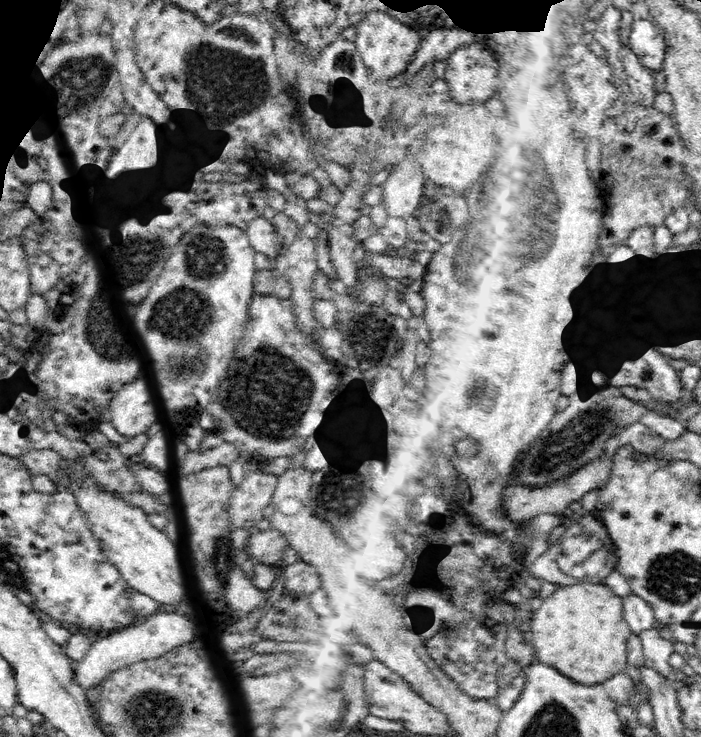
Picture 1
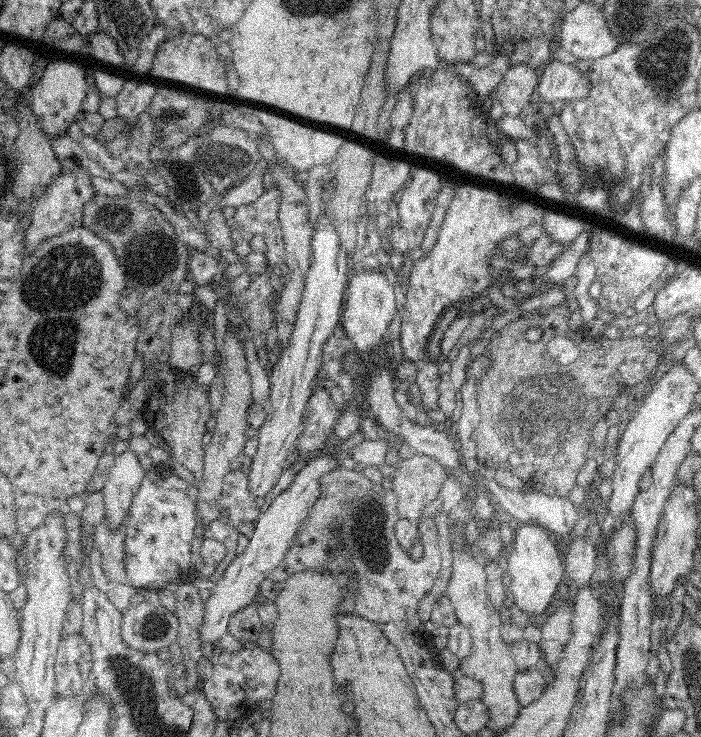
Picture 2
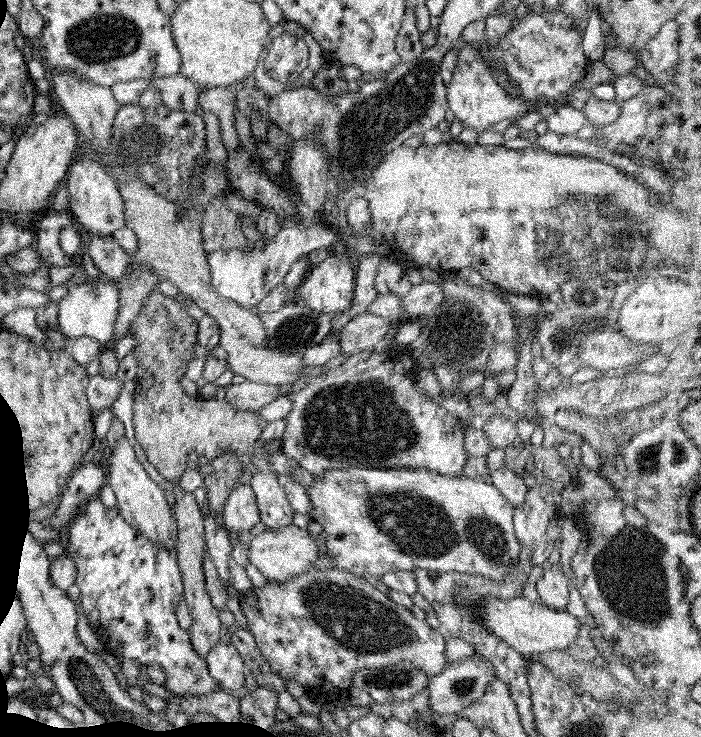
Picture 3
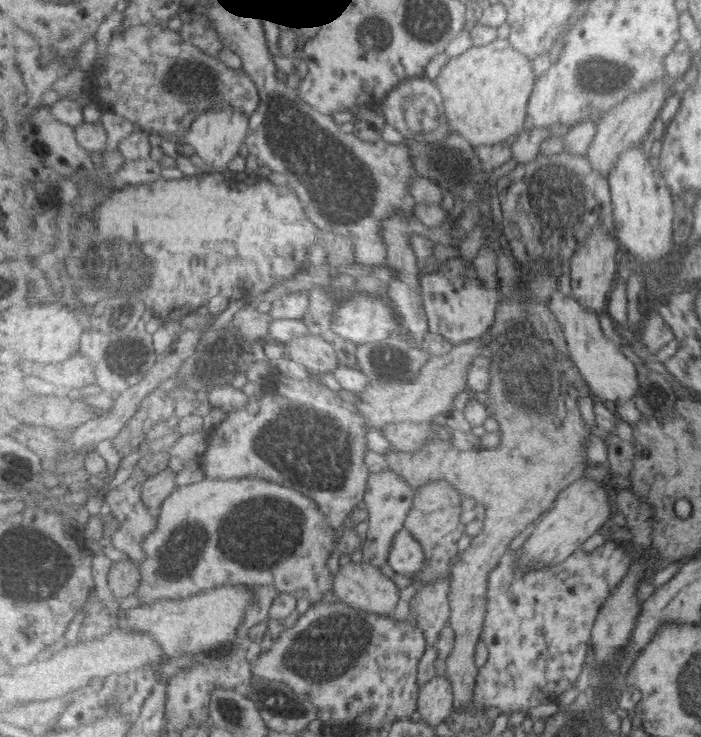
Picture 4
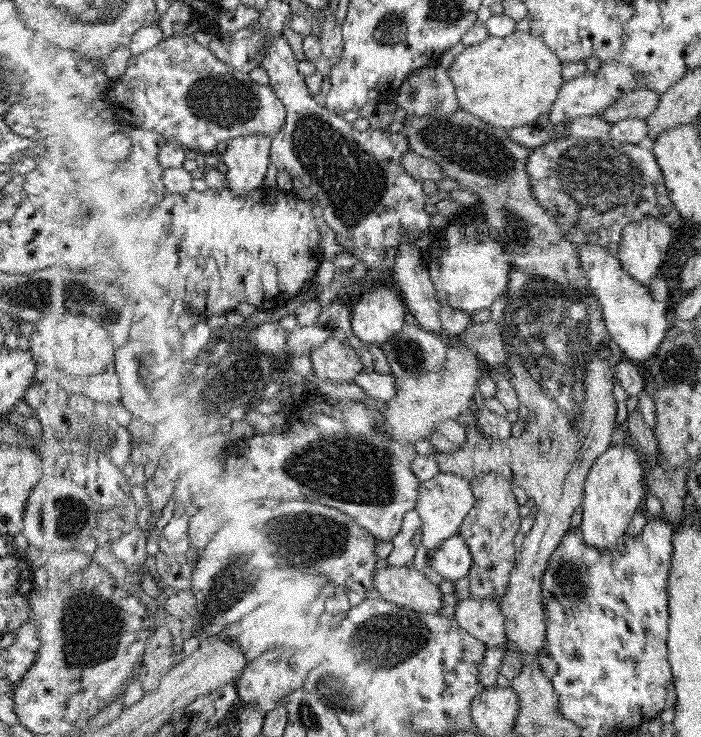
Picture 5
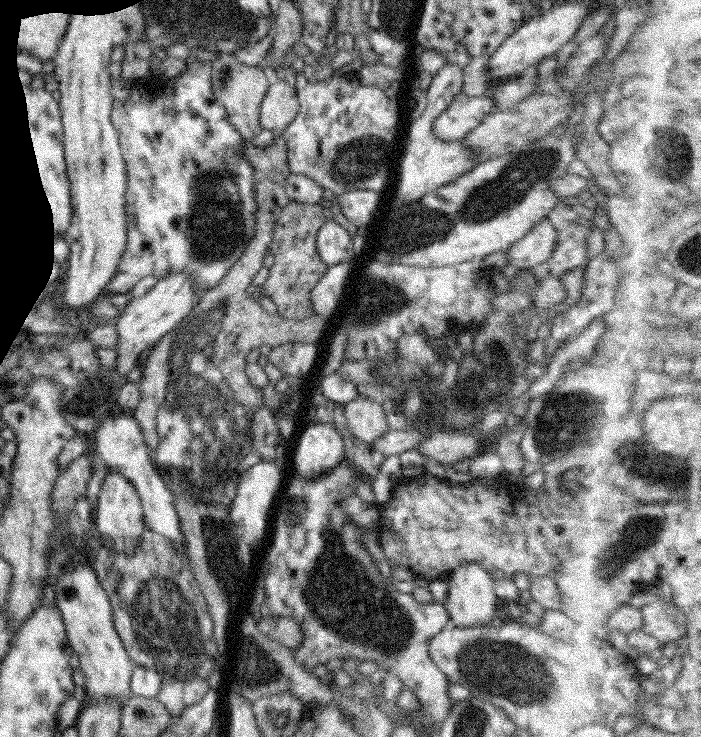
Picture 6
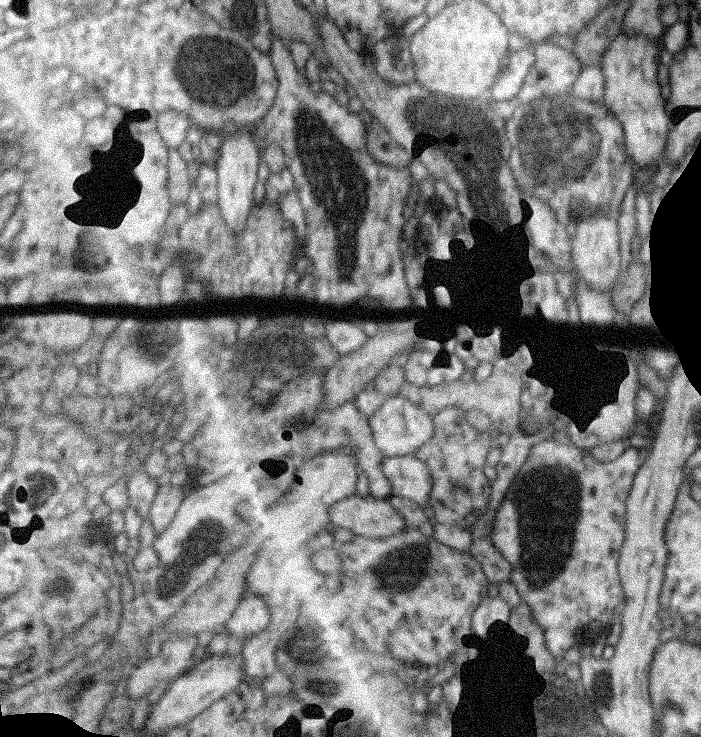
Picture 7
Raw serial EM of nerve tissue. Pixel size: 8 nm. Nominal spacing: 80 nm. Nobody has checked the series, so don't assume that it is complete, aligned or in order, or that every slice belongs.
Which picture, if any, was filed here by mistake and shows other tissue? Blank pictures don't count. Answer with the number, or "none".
2

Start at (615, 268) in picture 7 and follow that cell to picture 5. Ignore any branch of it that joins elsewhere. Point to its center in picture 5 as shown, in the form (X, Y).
(645, 246)

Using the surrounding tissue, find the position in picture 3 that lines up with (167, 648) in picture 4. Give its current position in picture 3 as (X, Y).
(518, 646)

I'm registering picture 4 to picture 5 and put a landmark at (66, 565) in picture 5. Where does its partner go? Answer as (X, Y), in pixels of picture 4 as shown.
(7, 510)

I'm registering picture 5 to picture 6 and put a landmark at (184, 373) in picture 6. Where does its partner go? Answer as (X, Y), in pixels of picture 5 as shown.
(578, 401)

